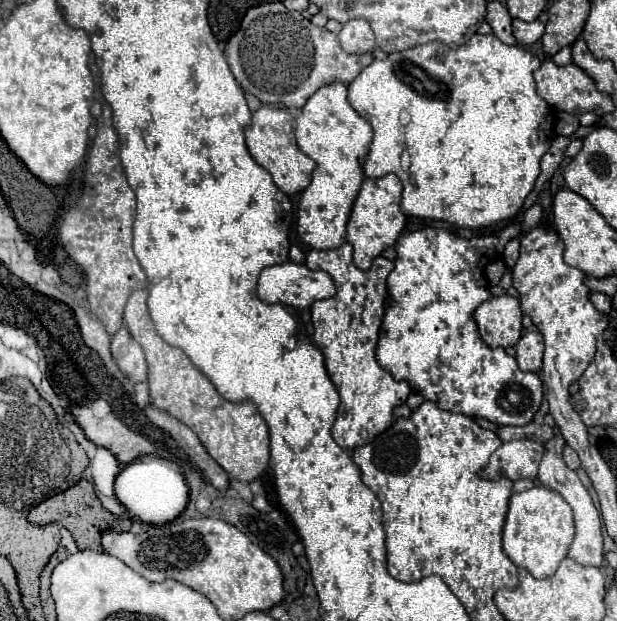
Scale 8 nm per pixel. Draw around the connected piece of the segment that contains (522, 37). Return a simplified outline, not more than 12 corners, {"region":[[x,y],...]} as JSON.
{"region":[[512,22],[514,36],[520,44],[534,44],[544,34],[544,24]]}

